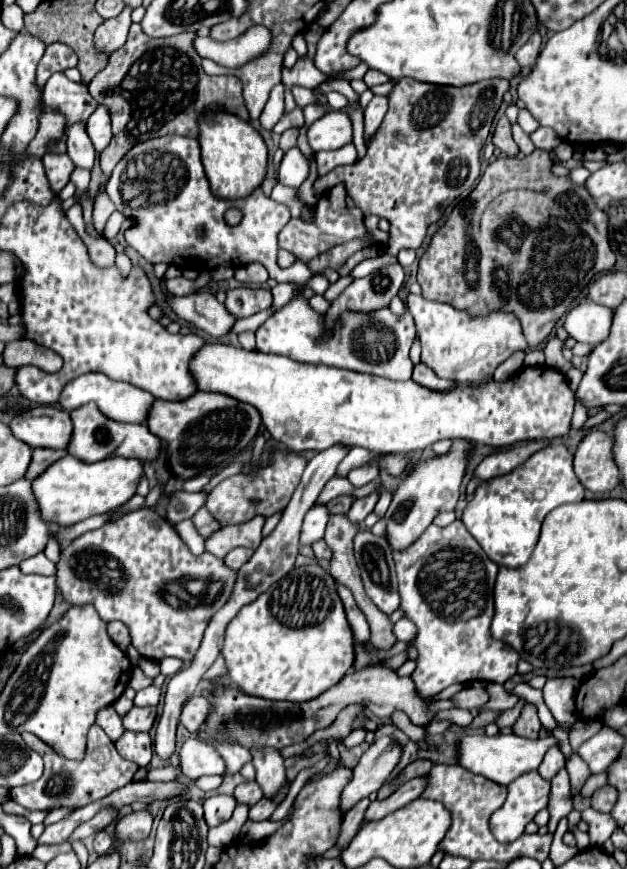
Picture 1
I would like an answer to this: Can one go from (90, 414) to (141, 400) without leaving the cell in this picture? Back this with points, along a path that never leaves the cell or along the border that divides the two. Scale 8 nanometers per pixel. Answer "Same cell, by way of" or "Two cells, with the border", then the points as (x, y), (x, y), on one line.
Two cells, with the border (69, 412), (94, 402), (100, 408), (100, 411), (104, 412), (104, 415), (116, 421), (146, 424)

